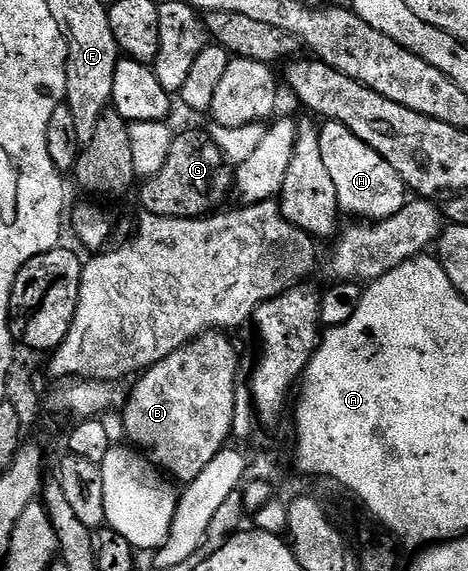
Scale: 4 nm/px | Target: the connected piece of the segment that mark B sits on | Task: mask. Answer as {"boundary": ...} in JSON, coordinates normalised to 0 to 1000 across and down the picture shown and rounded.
{"boundary":[[[476,580],[434,583],[425,590],[415,590],[395,608],[370,615],[370,622],[344,629],[344,636],[335,636],[323,646],[312,648],[312,651],[295,662],[299,667],[282,678],[280,697],[274,699],[271,711],[263,716],[263,751],[271,757],[274,765],[269,765],[269,771],[278,774],[286,785],[312,795],[329,814],[338,814],[359,837],[372,839],[376,844],[387,842],[387,846],[402,846],[421,839],[421,832],[429,830],[429,825],[453,809],[455,800],[464,797],[466,792],[487,785],[491,772],[485,771],[496,771],[502,748],[502,690],[506,687],[502,664],[506,660],[506,618],[502,615],[500,601],[485,590],[491,588]]]}

